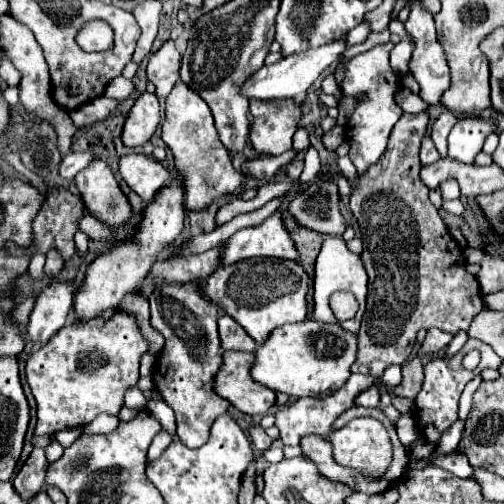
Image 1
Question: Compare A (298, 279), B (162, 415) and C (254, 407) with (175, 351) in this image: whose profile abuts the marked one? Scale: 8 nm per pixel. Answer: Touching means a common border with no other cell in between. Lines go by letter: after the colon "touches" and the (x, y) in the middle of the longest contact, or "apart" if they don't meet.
A: touches (208, 298)
B: touches (173, 412)
C: touches (214, 380)

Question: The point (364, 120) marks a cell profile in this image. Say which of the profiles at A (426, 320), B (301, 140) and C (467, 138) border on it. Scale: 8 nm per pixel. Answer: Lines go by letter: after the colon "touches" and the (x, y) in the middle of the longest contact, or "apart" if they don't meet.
A: touches (386, 146)
B: apart
C: apart

